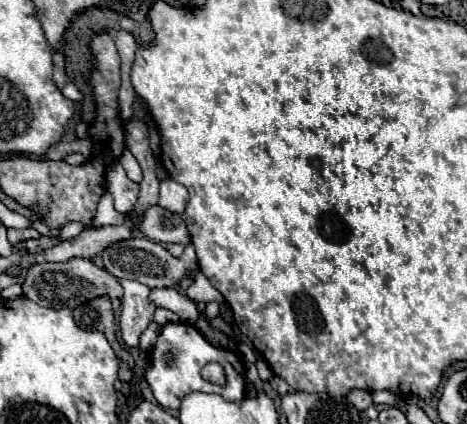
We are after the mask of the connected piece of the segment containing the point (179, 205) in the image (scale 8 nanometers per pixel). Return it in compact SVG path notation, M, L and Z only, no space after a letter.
M166 178L166 180L160 182L160 200L158 200L158 204L162 208L168 208L168 210L176 212L176 214L182 214L186 204L188 204L188 190L182 184L178 184L176 180Z

